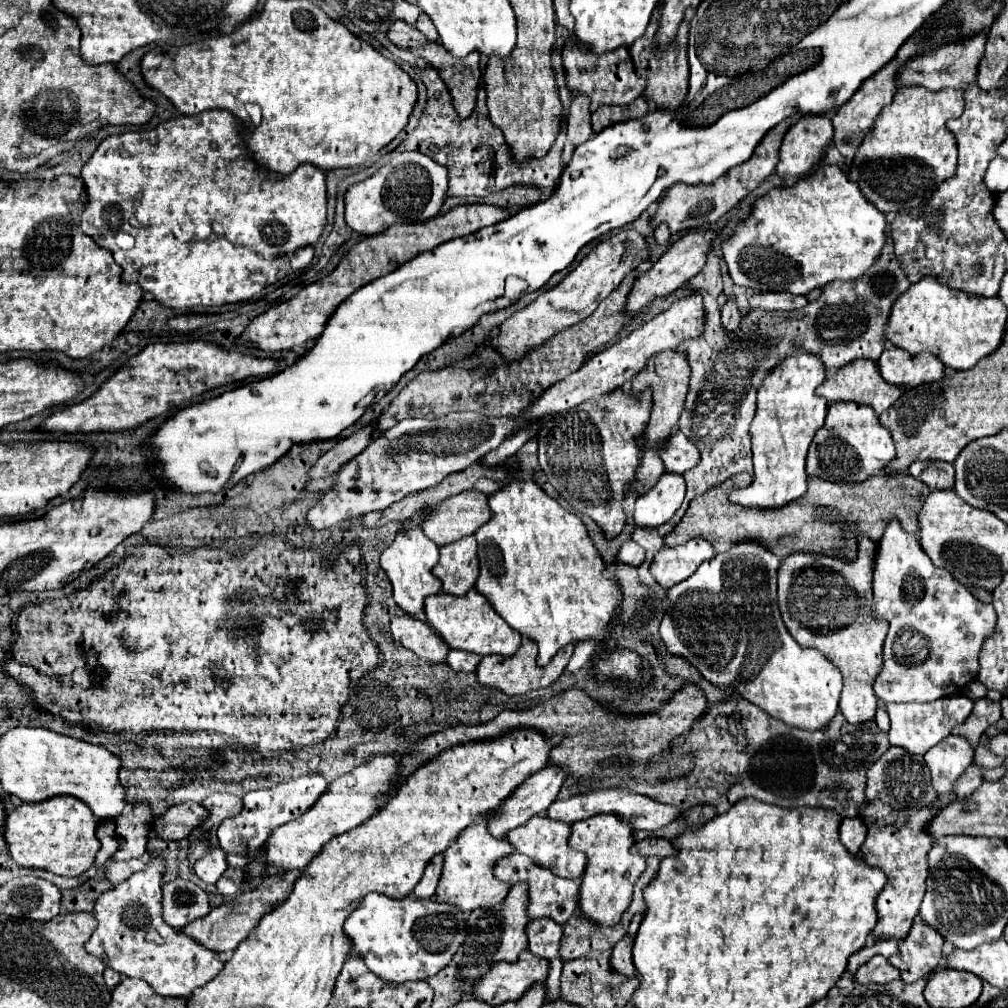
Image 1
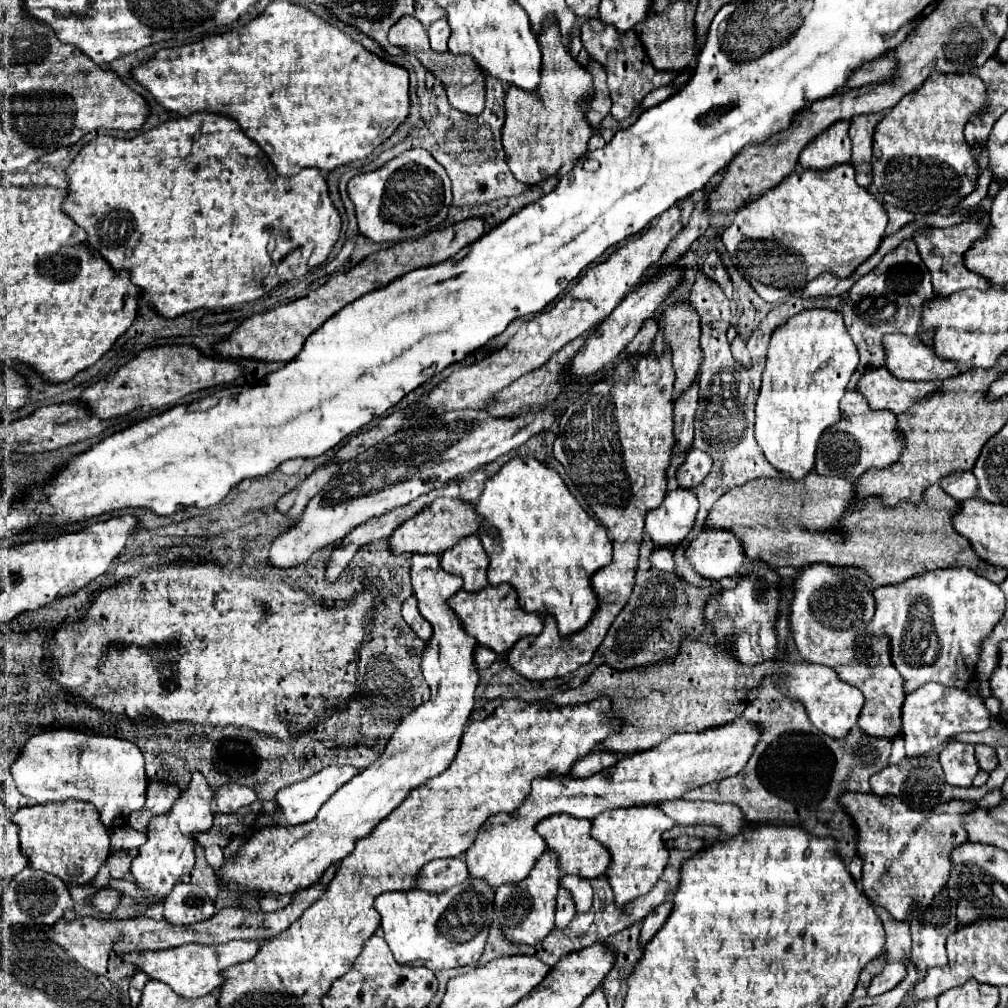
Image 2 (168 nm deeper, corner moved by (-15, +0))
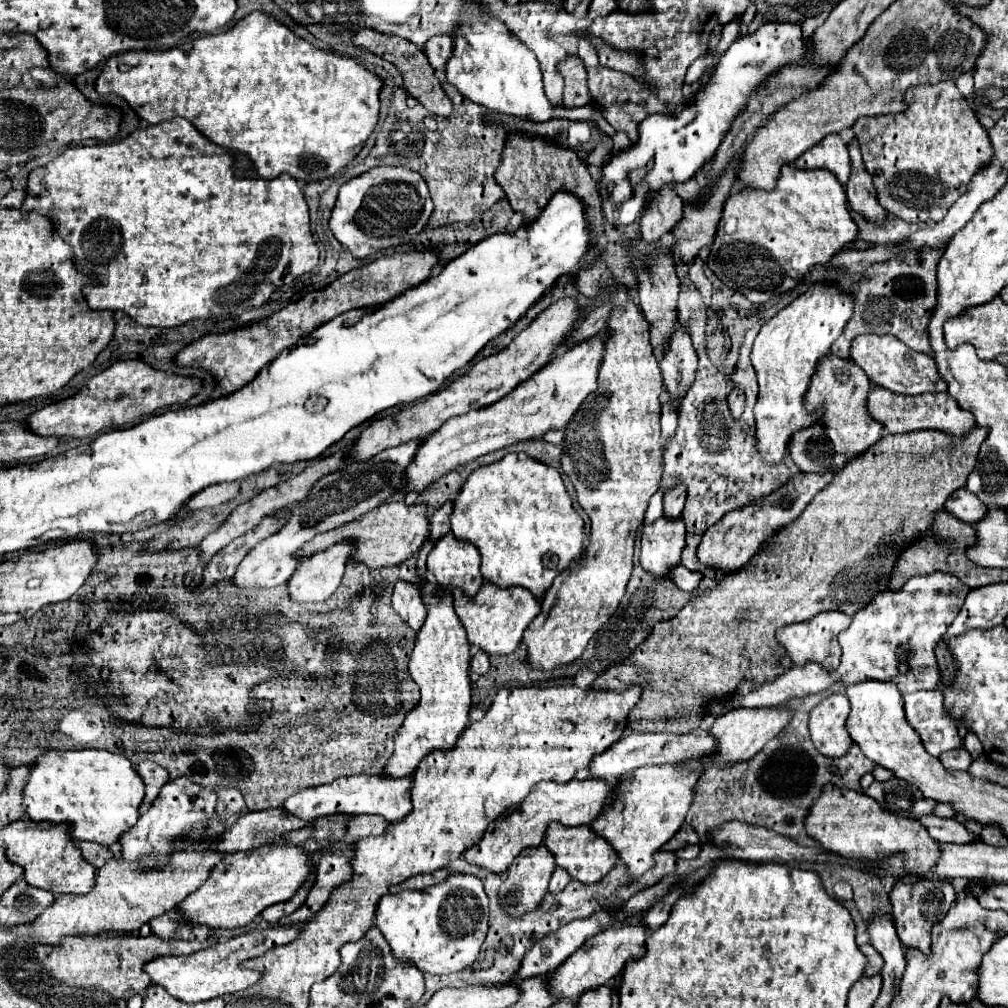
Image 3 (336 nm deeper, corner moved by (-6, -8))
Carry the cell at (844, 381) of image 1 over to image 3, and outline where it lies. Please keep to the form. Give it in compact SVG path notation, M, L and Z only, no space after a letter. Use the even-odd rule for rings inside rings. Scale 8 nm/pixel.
M873 385L867 395L867 411L883 423L887 433L909 433L917 429L941 429L949 435L961 437L969 431L971 425L975 425L975 417L961 409L955 399L947 393L923 393L923 395L899 395L891 393L879 385Z

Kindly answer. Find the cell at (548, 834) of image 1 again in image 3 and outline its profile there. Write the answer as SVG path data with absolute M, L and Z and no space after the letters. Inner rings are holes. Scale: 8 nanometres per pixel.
M549 823L543 845L553 853L557 867L563 867L571 875L571 879L577 879L581 883L595 883L603 879L603 875L607 875L609 869L617 863L617 853L609 843L605 843L603 837L595 835L589 825L565 827L561 823Z

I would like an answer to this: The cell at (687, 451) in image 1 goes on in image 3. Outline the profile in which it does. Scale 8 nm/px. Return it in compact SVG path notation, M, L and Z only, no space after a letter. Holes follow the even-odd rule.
M675 483L675 487L665 491L663 505L665 505L665 515L667 517L681 517L683 503L685 503L685 497L687 497L685 489L687 487L683 487L683 483Z

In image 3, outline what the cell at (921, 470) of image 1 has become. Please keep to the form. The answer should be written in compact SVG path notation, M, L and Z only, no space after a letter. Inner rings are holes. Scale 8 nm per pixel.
M961 487L959 491L953 491L945 503L945 509L955 515L961 521L967 523L975 523L975 519L983 517L987 513L987 507L983 503L979 503L979 499L975 495L971 495L965 487Z

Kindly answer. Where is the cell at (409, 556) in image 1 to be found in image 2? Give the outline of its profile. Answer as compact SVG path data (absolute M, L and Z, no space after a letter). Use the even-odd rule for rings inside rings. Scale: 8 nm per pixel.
M434 553L414 555L410 575L418 609L434 629L420 665L430 687L430 699L408 715L408 723L396 727L396 739L388 741L384 755L340 787L312 821L262 827L240 845L218 871L220 885L234 891L236 899L244 899L244 895L254 899L266 895L294 895L312 887L332 863L338 863L354 849L356 839L366 837L388 817L406 799L412 787L420 787L440 775L456 757L462 731L474 709L474 691L478 685L478 669L474 665L474 649L478 643L464 631L460 619L448 605L448 597L462 589L462 579L442 571L440 555Z

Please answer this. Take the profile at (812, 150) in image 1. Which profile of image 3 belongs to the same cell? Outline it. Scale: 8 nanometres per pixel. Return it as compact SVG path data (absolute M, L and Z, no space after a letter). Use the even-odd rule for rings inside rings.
M831 133L821 143L805 151L797 161L795 167L799 169L829 169L837 175L841 183L847 183L849 179L849 155L847 155L847 143L841 139L841 135Z

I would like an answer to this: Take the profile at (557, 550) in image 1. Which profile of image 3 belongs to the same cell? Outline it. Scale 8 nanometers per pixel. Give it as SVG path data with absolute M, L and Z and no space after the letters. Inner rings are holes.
M509 453L501 461L475 469L461 487L451 515L451 531L457 539L473 543L481 553L481 573L487 583L497 587L525 587L535 597L541 597L553 579L579 563L585 555L585 521L573 509L567 489L557 469L547 467L525 453Z

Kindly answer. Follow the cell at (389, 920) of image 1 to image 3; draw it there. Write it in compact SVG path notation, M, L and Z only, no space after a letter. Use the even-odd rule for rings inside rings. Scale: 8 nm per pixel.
M451 873L447 881L431 885L423 891L407 889L397 895L387 893L377 903L377 913L375 913L375 925L391 945L391 953L395 961L415 965L421 973L431 973L431 975L449 975L471 967L477 961L481 945L485 941L487 919L489 919L489 901L483 891L481 879L477 879L475 875L461 875L461 873Z

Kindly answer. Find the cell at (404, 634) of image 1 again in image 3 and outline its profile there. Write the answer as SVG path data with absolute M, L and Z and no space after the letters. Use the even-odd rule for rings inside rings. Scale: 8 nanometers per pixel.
M395 583L393 589L393 609L399 613L399 617L413 629L419 631L423 627L423 619L427 615L419 589L411 583Z

